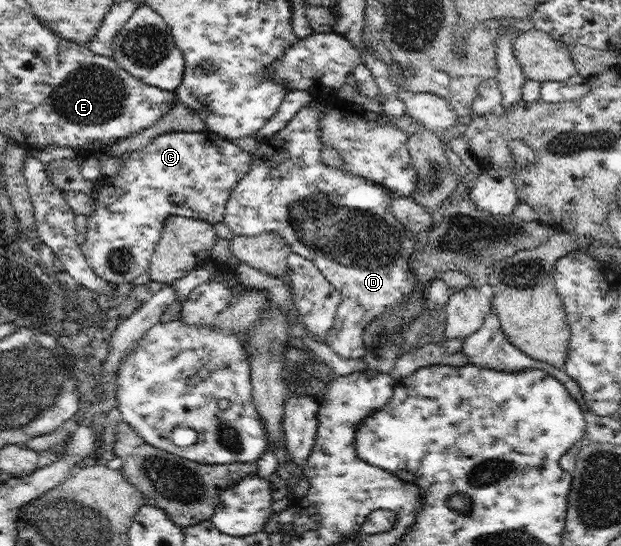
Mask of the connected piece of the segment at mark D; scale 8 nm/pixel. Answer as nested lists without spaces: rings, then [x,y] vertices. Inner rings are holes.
[[[314,96],[281,131],[260,140],[251,152],[252,161],[248,173],[238,182],[229,197],[223,222],[235,235],[279,233],[293,253],[315,264],[331,286],[341,294],[335,324],[323,341],[339,356],[356,359],[365,354],[362,335],[367,326],[395,305],[403,306],[415,292],[417,277],[411,269],[411,253],[420,247],[422,236],[409,232],[390,213],[388,206],[392,195],[388,188],[351,174],[345,168],[333,168],[322,163],[320,152],[324,143],[320,139],[320,116],[325,107],[321,97]]]

